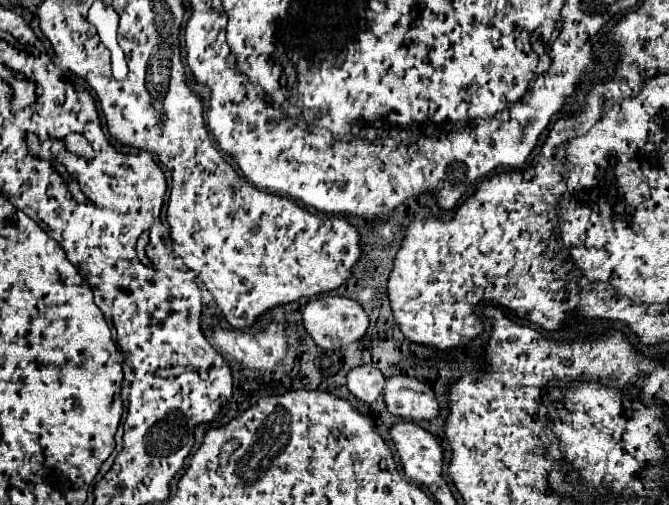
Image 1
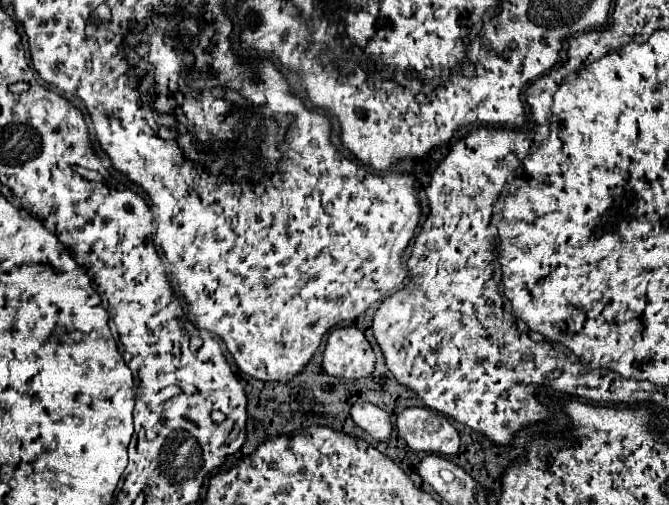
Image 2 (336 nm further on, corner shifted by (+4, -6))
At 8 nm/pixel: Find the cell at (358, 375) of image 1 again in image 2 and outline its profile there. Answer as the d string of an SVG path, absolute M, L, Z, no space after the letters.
M355 402L351 406L351 418L357 426L361 426L367 434L371 434L379 442L387 442L393 430L389 414L369 402Z

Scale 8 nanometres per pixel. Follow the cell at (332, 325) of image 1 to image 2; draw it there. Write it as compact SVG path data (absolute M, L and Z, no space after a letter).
M337 326L325 344L323 370L339 378L365 378L373 372L375 354L357 326Z

